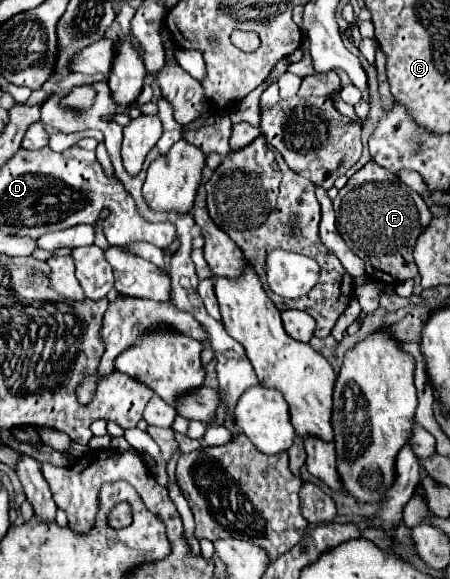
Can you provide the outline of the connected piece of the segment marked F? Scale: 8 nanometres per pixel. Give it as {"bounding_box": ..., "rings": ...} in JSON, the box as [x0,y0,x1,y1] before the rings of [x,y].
{"bounding_box":[333,160,431,286],"rings":[[[371,160],[347,180],[333,204],[337,230],[345,244],[365,262],[369,280],[385,286],[397,286],[419,274],[413,260],[413,244],[431,224],[431,212],[421,194],[403,184],[387,168],[377,168]]]}

